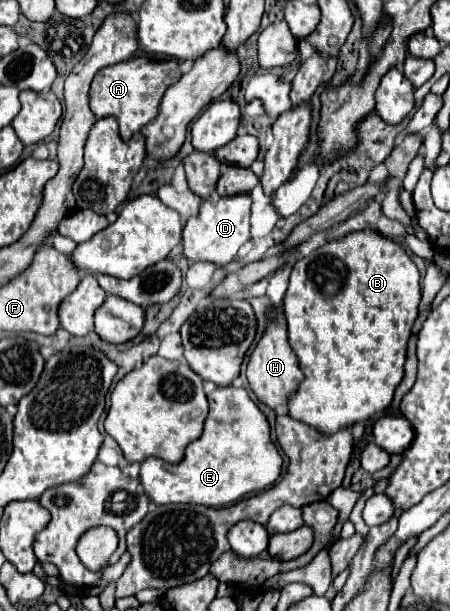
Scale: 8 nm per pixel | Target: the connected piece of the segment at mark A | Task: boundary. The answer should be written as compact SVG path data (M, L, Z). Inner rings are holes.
M148 55L130 57L124 63L108 65L96 73L90 87L90 109L100 117L114 117L120 125L120 137L128 141L144 125L156 119L160 111L160 101L164 91L182 77L178 61L174 59L154 59Z

